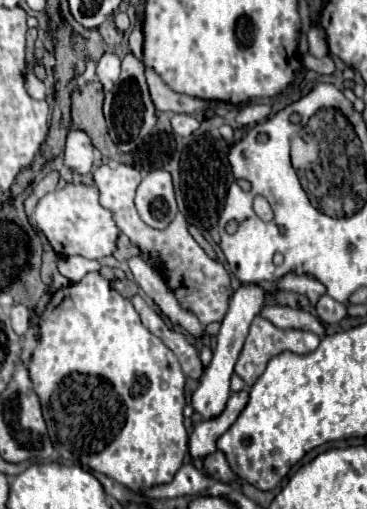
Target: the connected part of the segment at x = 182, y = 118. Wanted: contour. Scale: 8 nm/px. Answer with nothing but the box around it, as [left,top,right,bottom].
[172,114,200,136]

